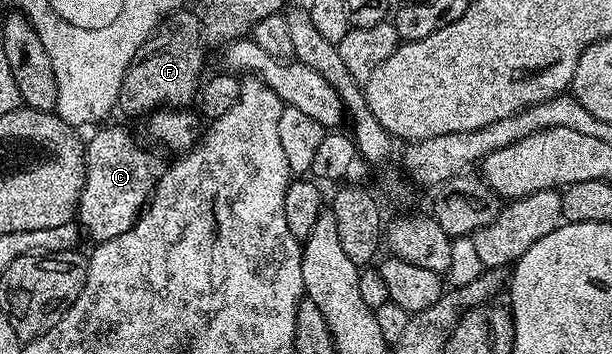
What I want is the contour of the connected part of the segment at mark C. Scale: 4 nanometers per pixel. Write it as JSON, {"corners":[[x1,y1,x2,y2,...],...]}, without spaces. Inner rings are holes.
{"corners":[[103,126,101,129,103,131,98,131,95,133,91,139,87,138,85,140,84,146,86,149,86,180,84,181,84,189,80,193,80,201,78,202,78,210,76,212,76,222,84,232,85,238,86,235,90,239,94,239,95,244,107,243,112,237,120,237,120,233,124,233,128,229,132,229,132,225,139,219,139,216,142,214,145,206,150,201,150,197,153,195,154,187,158,184,159,177,162,175,164,170,164,163,150,151,140,147,136,140,129,135,122,127,106,127]]}

